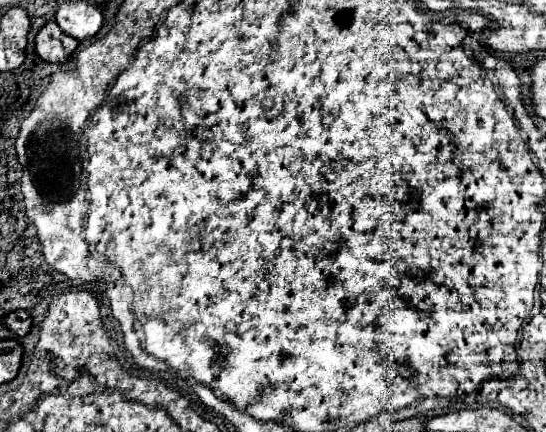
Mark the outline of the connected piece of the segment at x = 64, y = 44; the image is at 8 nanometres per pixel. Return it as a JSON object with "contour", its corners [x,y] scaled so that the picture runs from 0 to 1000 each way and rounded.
{"contour":[[[86,51],[68,88],[64,88],[64,106],[68,106],[68,125],[86,139],[86,144],[123,144],[123,134],[137,120],[137,111],[145,106],[145,97],[119,79],[104,51]]]}

